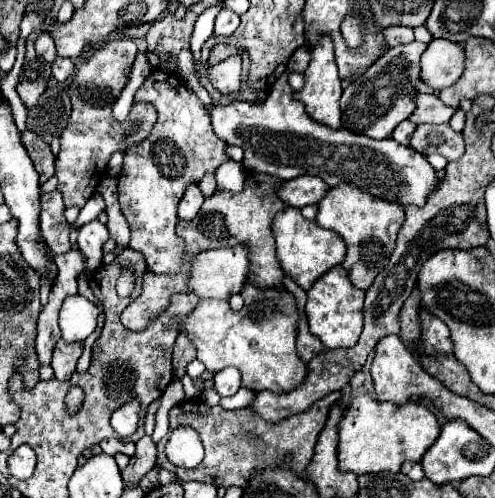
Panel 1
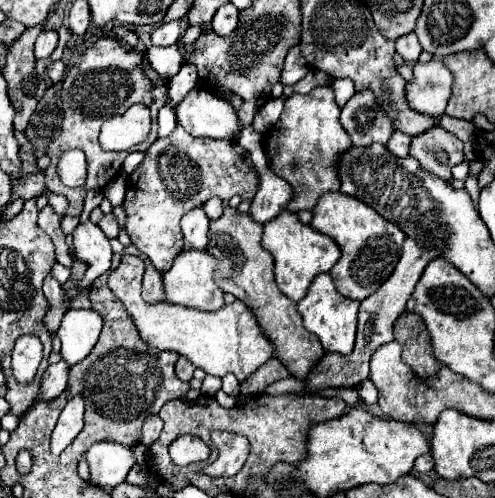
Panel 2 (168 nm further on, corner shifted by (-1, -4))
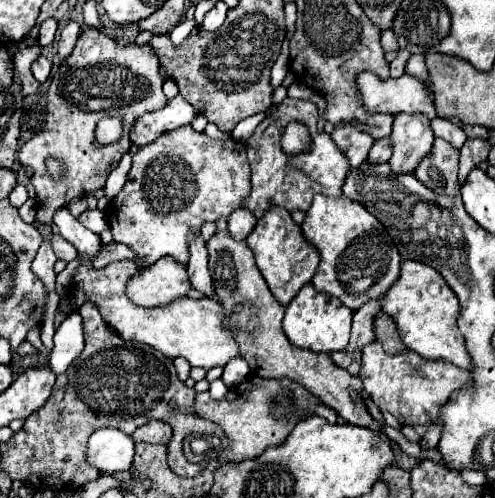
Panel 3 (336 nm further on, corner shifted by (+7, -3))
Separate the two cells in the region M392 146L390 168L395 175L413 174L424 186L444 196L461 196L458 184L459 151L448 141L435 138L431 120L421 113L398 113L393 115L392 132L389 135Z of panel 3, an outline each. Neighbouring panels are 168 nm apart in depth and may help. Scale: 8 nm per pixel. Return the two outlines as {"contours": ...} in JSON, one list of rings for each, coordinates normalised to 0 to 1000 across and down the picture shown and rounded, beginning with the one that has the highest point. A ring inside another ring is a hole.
{"contours":[[[[851,227],[794,231],[786,277],[792,313],[782,327],[798,351],[836,349],[879,281],[869,237]]],[[[879,277],[867,309],[851,321],[838,351],[857,373],[897,394],[931,394],[925,369],[927,303],[905,283]]]]}

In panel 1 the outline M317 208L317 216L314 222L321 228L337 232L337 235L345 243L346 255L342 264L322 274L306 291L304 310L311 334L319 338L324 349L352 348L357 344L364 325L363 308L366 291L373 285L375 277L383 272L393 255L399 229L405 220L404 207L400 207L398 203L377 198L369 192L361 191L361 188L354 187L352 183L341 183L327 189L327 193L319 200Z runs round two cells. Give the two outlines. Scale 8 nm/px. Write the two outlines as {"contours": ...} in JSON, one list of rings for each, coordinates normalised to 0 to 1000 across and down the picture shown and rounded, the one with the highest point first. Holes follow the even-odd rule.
{"contours":[[[[689,367],[661,380],[640,418],[634,446],[648,458],[681,466],[697,488],[699,512],[687,534],[701,544],[713,574],[741,584],[794,512],[806,460],[818,442],[816,416],[729,384],[729,378],[715,376],[711,367]]],[[[677,534],[651,550],[618,584],[616,627],[628,671],[640,675],[655,701],[701,701],[721,691],[735,641],[739,584],[713,574],[693,534]]]]}

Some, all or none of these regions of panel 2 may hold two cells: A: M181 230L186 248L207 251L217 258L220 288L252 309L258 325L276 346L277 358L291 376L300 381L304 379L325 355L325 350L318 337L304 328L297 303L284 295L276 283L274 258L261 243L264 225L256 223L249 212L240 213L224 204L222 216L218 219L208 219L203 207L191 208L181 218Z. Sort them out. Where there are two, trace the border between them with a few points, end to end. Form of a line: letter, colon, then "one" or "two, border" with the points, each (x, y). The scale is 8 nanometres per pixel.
A: two, border (209, 219), (207, 235), (206, 250)

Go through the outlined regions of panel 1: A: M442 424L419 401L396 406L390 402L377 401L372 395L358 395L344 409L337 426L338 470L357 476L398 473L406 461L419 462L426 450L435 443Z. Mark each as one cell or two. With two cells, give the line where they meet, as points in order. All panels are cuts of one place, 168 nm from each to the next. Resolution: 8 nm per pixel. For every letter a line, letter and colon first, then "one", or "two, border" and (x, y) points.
A: one

